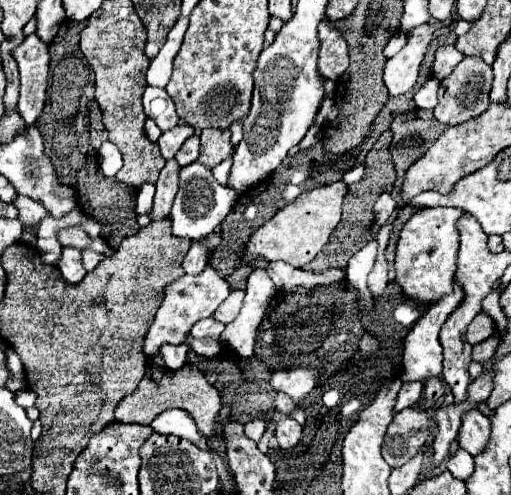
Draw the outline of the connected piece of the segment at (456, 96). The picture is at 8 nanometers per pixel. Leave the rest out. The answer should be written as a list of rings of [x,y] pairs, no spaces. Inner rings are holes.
[[[465,57],[455,71],[441,81],[439,87],[439,103],[435,107],[435,119],[445,123],[445,125],[459,125],[467,119],[479,117],[487,105],[489,105],[489,89],[493,81],[493,71],[491,65],[485,61],[479,61],[479,57]]]

